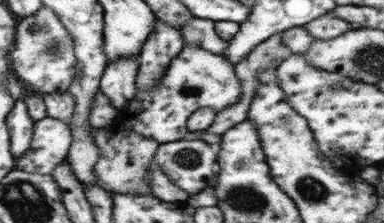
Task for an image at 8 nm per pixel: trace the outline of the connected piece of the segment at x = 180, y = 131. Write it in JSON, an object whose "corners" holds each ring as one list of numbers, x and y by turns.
{"corners":[[186,44,180,55,170,61,168,71,158,80,154,91,140,93,136,90,134,99,123,112,127,118,121,128,136,132,158,144,180,141,189,132,187,121,193,112,200,108,213,108,220,112,231,104,236,104,242,96,240,84,232,62,228,62,223,55]]}

